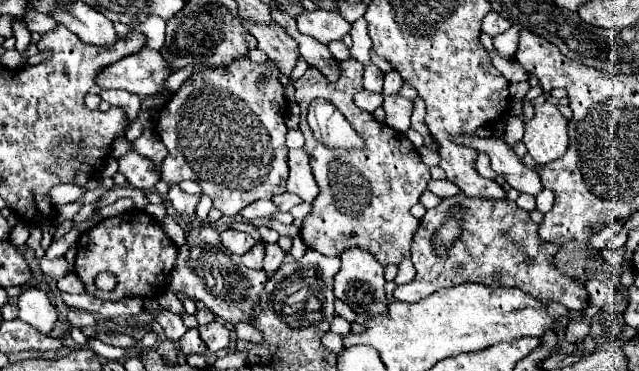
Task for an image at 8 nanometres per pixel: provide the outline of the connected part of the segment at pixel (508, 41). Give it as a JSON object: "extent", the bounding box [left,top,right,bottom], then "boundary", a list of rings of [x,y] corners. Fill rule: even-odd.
{"extent":[492,25,520,61],"boundary":[[[514,25],[510,27],[506,33],[502,35],[496,35],[492,41],[494,41],[494,47],[496,47],[496,53],[508,61],[512,61],[516,49],[518,49],[518,33],[520,33],[520,27]]]}

